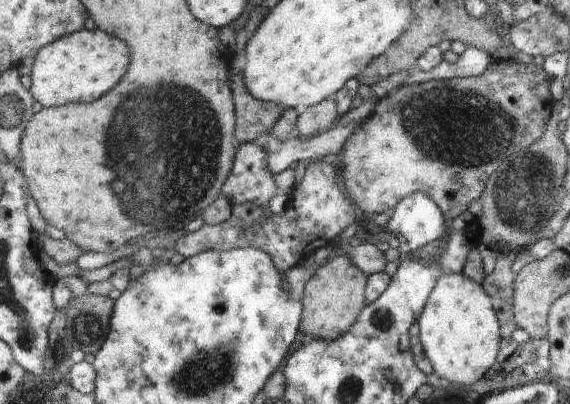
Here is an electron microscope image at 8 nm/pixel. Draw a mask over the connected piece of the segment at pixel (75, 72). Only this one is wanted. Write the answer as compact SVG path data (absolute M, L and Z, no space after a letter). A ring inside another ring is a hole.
M83 29L43 46L34 59L29 90L35 101L52 108L71 102L91 103L113 89L127 73L129 49L121 39L105 31Z

